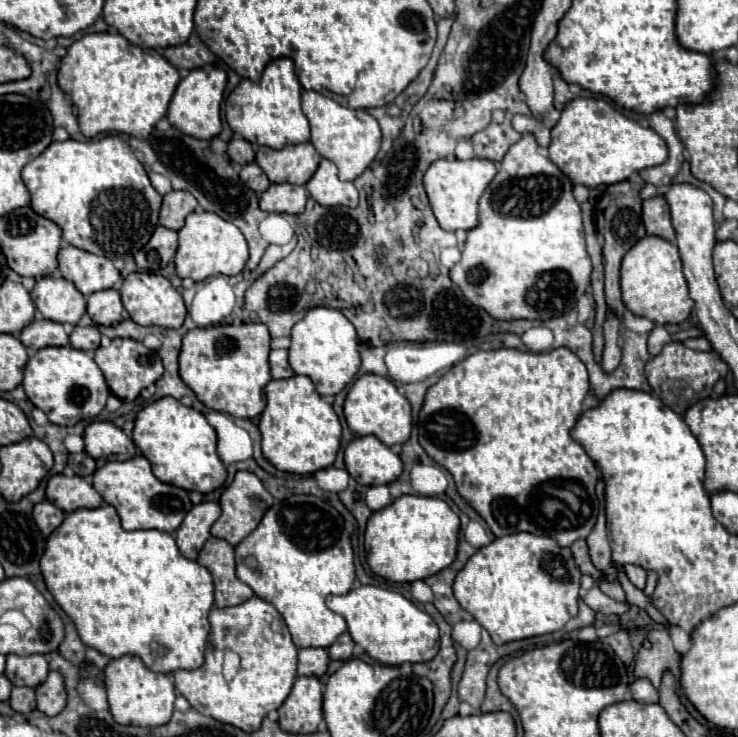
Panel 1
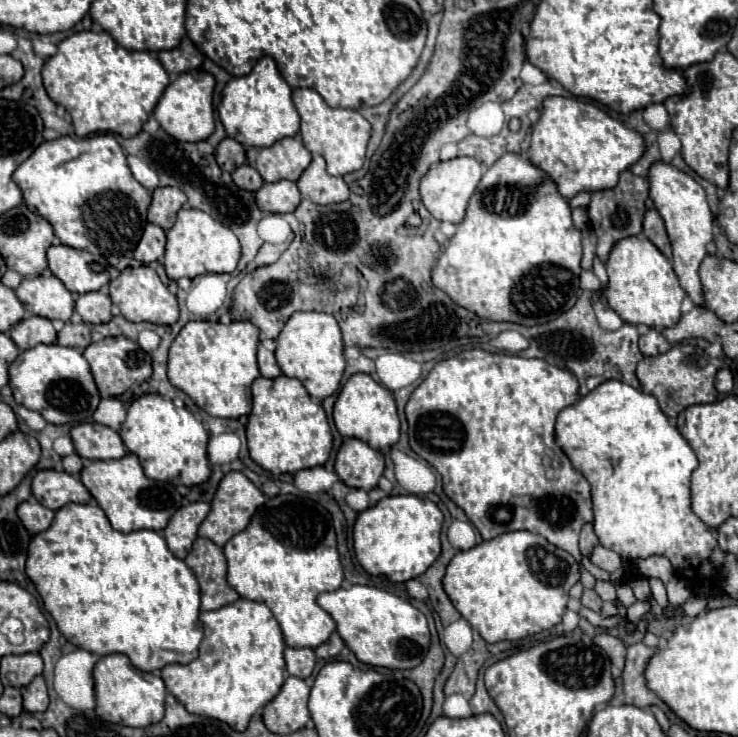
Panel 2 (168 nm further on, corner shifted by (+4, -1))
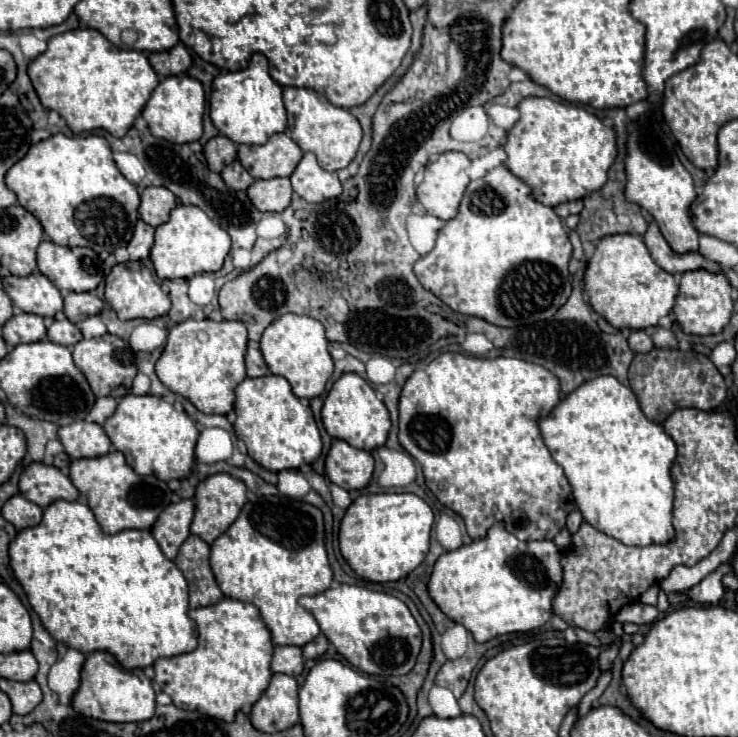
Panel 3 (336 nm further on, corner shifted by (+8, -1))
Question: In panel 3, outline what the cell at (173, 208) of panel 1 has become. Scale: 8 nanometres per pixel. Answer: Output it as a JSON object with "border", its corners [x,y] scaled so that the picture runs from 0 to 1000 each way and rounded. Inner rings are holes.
{"border":[[[199,254],[191,262],[188,292],[205,308],[215,308],[229,300],[229,289],[237,278],[240,278],[240,267],[234,259],[224,254]]]}

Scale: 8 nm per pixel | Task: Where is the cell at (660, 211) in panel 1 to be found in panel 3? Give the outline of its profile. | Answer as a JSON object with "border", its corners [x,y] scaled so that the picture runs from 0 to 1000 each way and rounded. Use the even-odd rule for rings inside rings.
{"border":[[[888,300],[879,303],[877,316],[874,316],[874,332],[882,343],[882,349],[888,351],[888,357],[893,362],[898,362],[904,370],[915,373],[915,370],[928,370],[928,368],[942,368],[942,365],[961,365],[961,368],[972,368],[977,370],[974,360],[966,354],[958,354],[955,349],[950,349],[947,343],[928,343],[928,346],[917,346],[915,341],[909,341],[909,335],[904,332],[904,327],[898,324],[893,308]]]}

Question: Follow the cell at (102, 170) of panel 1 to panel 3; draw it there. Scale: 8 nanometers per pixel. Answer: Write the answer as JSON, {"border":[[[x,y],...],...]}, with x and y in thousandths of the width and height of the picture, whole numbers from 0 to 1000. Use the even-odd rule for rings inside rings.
{"border":[[[75,180],[66,189],[42,197],[39,208],[12,229],[12,235],[7,237],[7,248],[23,265],[26,278],[39,284],[39,289],[53,297],[64,322],[77,332],[121,335],[129,343],[156,343],[156,338],[172,335],[180,322],[180,311],[188,297],[186,284],[191,267],[186,262],[186,254],[175,248],[159,229],[150,199],[137,183],[91,186],[85,180]]]}

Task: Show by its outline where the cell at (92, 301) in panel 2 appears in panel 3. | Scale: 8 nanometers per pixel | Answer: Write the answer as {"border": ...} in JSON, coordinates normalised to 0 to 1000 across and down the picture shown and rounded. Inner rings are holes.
{"border":[[[93,398],[88,403],[88,427],[93,436],[107,438],[118,430],[134,427],[140,419],[140,408],[123,398]]]}

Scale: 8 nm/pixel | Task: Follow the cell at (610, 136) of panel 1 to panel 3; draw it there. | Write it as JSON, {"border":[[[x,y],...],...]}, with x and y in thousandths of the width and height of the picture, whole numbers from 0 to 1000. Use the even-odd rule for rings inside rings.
{"border":[[[714,132],[701,142],[706,161],[692,172],[684,205],[687,205],[687,227],[695,237],[711,246],[722,256],[722,267],[736,278],[752,281],[766,273],[790,270],[793,265],[814,256],[822,246],[822,232],[836,213],[836,180],[831,172],[822,172],[812,159],[782,145],[776,140],[752,137],[744,132]]]}

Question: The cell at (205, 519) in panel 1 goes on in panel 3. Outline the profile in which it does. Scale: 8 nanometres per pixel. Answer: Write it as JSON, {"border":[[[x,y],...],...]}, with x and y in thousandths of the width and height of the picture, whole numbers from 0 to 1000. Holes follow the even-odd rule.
{"border":[[[248,677],[243,682],[232,682],[221,691],[213,710],[207,712],[205,723],[215,737],[224,756],[237,758],[243,742],[256,729],[256,715],[264,699],[264,682],[259,677]]]}

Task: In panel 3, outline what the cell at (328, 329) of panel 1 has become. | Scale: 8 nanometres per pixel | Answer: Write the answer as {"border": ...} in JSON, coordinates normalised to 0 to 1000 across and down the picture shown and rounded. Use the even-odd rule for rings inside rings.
{"border":[[[386,425],[375,436],[370,436],[370,441],[364,441],[364,446],[359,446],[354,457],[354,479],[367,506],[386,512],[402,539],[432,539],[451,509],[451,487],[446,479],[440,444],[435,436],[416,427]]]}

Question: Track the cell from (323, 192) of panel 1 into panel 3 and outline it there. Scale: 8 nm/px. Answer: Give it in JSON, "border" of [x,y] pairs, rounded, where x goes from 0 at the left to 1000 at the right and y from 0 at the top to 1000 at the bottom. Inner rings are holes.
{"border":[[[424,208],[411,210],[394,237],[394,248],[400,262],[419,275],[435,275],[440,270],[454,270],[462,265],[462,246],[457,235],[435,229]]]}

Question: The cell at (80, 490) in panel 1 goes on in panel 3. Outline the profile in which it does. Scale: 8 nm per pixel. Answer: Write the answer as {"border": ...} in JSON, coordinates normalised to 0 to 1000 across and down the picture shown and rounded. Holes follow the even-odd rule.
{"border":[[[42,628],[31,636],[26,650],[26,666],[34,677],[53,688],[64,688],[72,680],[102,680],[107,674],[104,661],[77,634],[61,628]]]}

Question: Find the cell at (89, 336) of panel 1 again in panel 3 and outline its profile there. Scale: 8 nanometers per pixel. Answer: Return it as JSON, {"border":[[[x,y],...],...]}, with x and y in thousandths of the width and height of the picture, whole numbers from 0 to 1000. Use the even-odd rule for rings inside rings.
{"border":[[[93,433],[85,436],[75,436],[66,449],[64,449],[64,460],[77,465],[77,468],[88,468],[88,471],[99,471],[102,465],[107,465],[112,460],[107,444],[102,438],[96,438]]]}

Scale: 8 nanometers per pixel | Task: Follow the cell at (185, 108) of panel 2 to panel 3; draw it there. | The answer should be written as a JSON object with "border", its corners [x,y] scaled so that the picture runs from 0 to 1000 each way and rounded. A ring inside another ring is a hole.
{"border":[[[248,99],[237,104],[224,104],[205,126],[205,134],[199,137],[191,156],[210,186],[232,194],[259,194],[275,183],[275,153],[278,153],[275,115],[259,102]]]}

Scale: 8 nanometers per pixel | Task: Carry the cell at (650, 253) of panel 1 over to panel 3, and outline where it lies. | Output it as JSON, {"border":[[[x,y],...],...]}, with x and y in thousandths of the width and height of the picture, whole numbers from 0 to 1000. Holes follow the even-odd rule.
{"border":[[[825,319],[817,322],[806,332],[806,343],[801,346],[795,365],[793,365],[793,395],[801,403],[801,417],[814,425],[833,446],[877,446],[882,441],[890,441],[893,433],[909,425],[915,414],[915,403],[920,398],[920,387],[915,384],[912,373],[896,365],[885,349],[879,346],[871,322],[869,319]]]}

